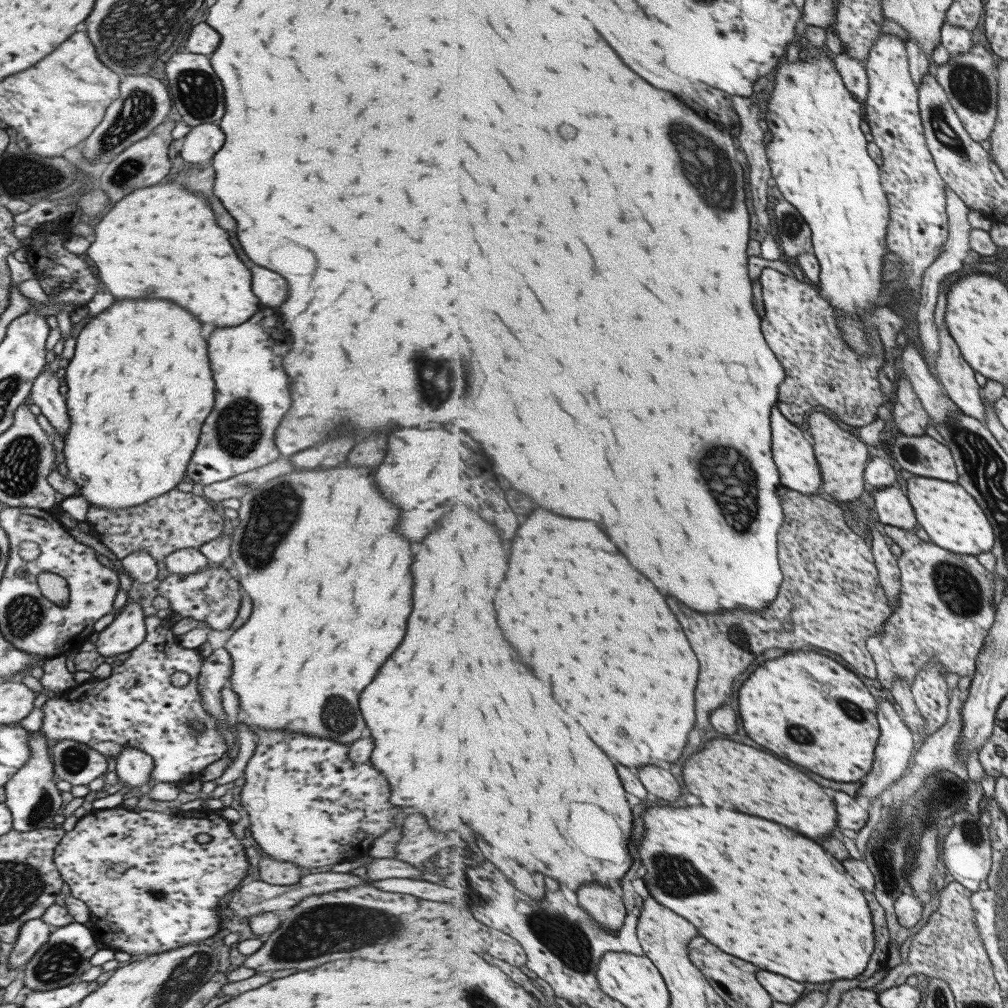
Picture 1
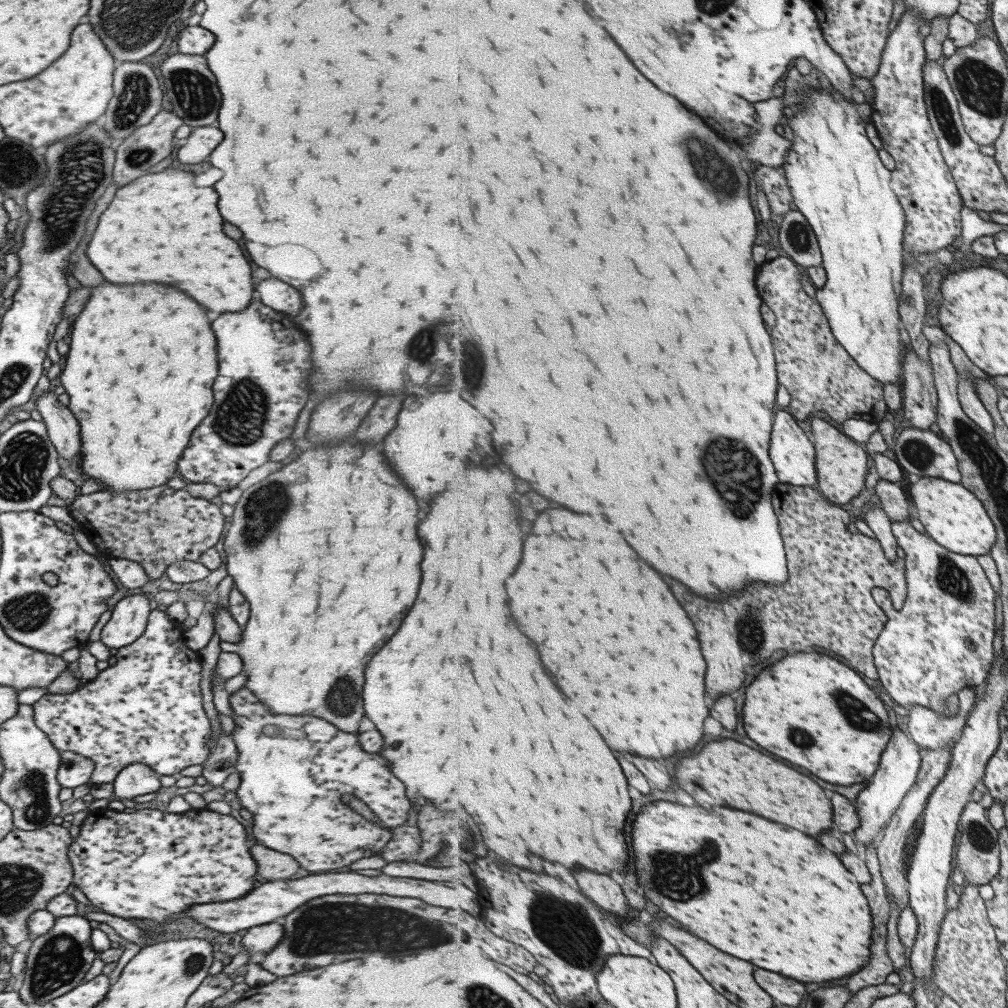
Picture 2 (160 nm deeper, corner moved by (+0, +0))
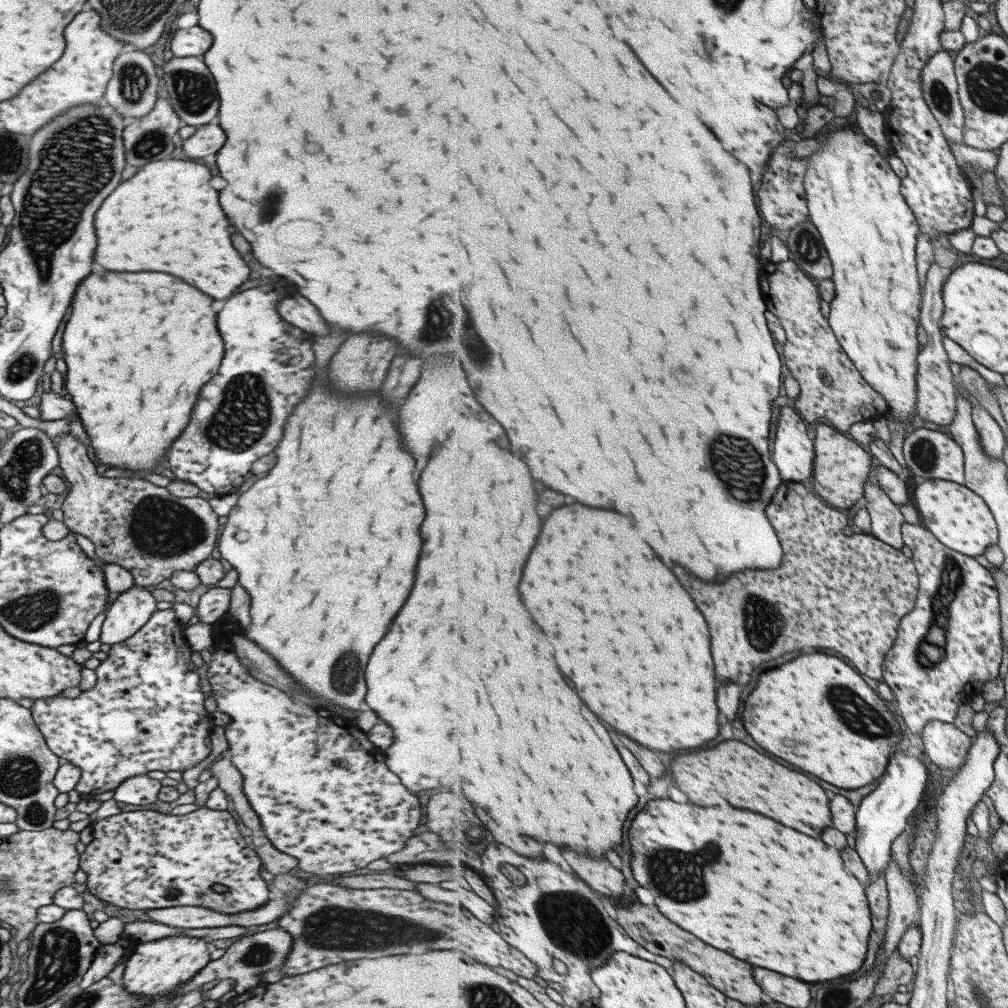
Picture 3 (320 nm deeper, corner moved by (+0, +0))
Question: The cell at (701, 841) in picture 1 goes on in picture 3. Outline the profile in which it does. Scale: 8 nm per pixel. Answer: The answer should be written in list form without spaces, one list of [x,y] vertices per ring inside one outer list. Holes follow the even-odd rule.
[[[651,800],[649,806],[639,812],[635,822],[631,824],[631,844],[633,844],[633,872],[635,878],[639,880],[641,886],[653,892],[656,905],[669,920],[679,924],[681,928],[689,930],[691,934],[699,936],[707,944],[713,944],[715,948],[721,948],[725,952],[733,952],[741,960],[749,960],[755,966],[763,966],[775,972],[781,972],[785,976],[793,976],[805,982],[825,982],[825,980],[835,980],[841,976],[849,976],[857,970],[861,970],[867,950],[869,950],[869,940],[871,940],[871,908],[867,900],[867,892],[851,872],[845,870],[845,862],[841,858],[839,850],[829,848],[823,840],[811,838],[803,832],[797,832],[793,828],[783,826],[781,822],[767,818],[763,814],[751,812],[751,810],[741,810],[741,808],[703,808],[697,804],[677,804],[673,800]]]

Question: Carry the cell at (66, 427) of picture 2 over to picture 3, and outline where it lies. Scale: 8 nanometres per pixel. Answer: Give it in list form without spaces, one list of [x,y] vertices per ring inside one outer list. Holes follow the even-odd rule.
[[[68,431],[56,437],[55,448],[58,465],[67,483],[67,494],[62,502],[63,524],[71,533],[81,534],[94,544],[94,553],[102,564],[118,564],[133,576],[134,584],[141,587],[159,584],[177,570],[193,570],[196,564],[210,557],[219,522],[217,515],[206,500],[200,497],[179,498],[173,496],[166,488],[159,488],[141,477],[103,478],[96,474],[90,450],[79,443]]]

